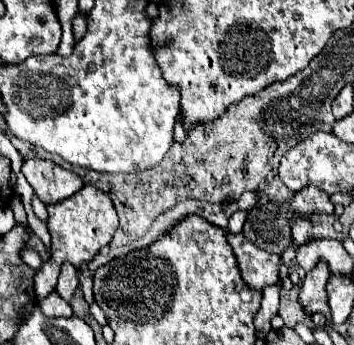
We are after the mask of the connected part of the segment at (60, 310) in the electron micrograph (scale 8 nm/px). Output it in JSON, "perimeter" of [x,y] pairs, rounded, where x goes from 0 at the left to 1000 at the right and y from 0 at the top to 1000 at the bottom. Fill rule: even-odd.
{"perimeter":[[[155,843],[138,855],[138,861],[127,861],[127,867],[116,867],[110,872],[110,890],[116,890],[116,907],[127,913],[127,919],[201,919],[206,913],[206,901],[201,901],[201,884],[189,878],[189,872],[178,872]]]}

